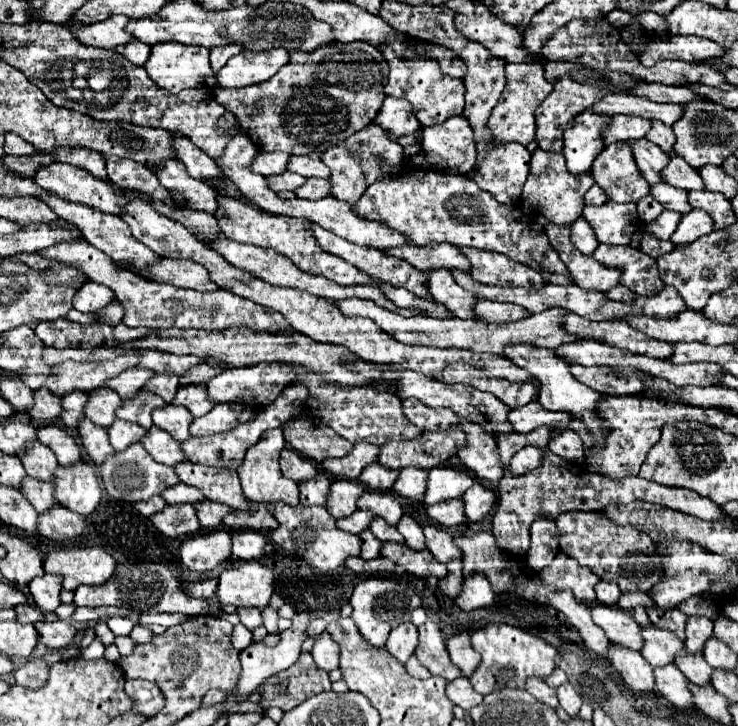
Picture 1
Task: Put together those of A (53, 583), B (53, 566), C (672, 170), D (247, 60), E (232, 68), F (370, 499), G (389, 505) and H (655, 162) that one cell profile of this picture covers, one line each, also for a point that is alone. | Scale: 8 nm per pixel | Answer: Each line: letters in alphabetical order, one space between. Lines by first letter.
A
B
C
D E
F G
H

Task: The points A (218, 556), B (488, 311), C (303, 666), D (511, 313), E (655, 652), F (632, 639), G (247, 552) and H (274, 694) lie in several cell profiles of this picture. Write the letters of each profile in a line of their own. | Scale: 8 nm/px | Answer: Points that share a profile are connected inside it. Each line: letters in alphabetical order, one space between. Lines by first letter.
A
B D
C H
E
F
G

